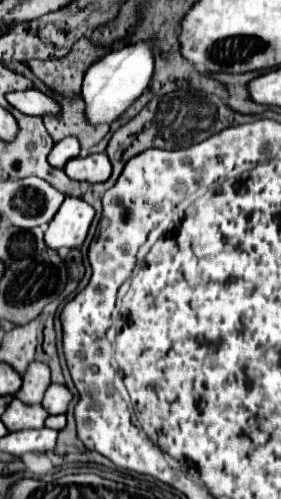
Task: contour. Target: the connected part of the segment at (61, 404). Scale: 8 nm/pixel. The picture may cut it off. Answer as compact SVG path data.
M51 384L43 396L41 406L49 412L49 414L65 414L67 404L71 402L71 392L67 390L67 386L63 384Z

